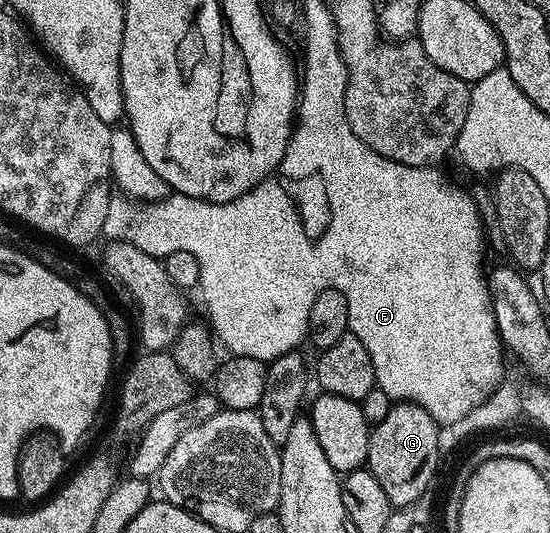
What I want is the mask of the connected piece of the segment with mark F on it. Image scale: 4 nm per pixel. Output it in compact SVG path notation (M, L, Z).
M303 63L295 126L289 138L287 153L262 183L226 203L212 203L206 199L176 193L169 194L166 199L138 201L117 193L110 198L107 205L103 235L109 241L135 245L135 249L143 249L143 253L151 253L159 260L164 260L165 256L171 253L191 253L195 256L199 261L201 274L199 292L201 291L201 299L205 302L205 311L209 314L208 322L220 346L225 346L230 356L242 355L272 361L278 355L298 350L302 346L300 343L304 344L307 339L309 310L311 305L315 305L315 297L319 297L319 293L323 293L323 289L328 287L339 289L347 297L349 331L357 335L359 341L363 341L363 349L367 349L371 357L371 365L377 378L375 385L383 389L389 399L418 403L423 409L427 409L427 413L431 413L431 417L439 425L455 422L477 409L477 399L481 399L481 395L502 386L501 374L505 371L504 365L501 364L503 344L501 336L497 334L489 284L483 271L481 275L481 250L486 250L487 247L481 218L477 206L473 203L472 194L468 190L460 191L451 180L444 179L436 166L412 168L411 165L388 160L365 145L352 132L345 116L344 94L347 85L348 71L341 71L337 63Z

